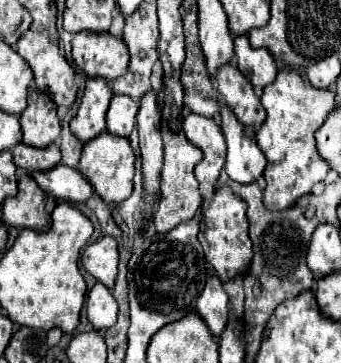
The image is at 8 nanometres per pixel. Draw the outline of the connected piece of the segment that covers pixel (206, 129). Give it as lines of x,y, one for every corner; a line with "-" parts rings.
189,113
183,119
185,137
203,151
203,159
195,167
199,183
215,183
225,163
225,139
215,119

